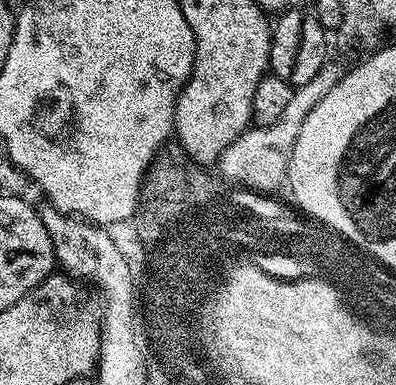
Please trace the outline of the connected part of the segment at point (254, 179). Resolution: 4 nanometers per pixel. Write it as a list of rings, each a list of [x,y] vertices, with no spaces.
[[[327,60],[320,72],[308,80],[308,84],[294,87],[292,100],[284,107],[284,113],[276,124],[247,128],[236,140],[232,140],[232,144],[228,144],[228,148],[224,148],[216,163],[217,173],[229,183],[263,195],[273,195],[274,190],[281,186],[283,189],[290,173],[292,148],[296,148],[296,136],[300,136],[300,128],[304,128],[304,120],[308,120],[308,112],[312,112],[312,108],[316,108],[316,104],[320,104],[320,100],[324,100],[332,88],[336,88],[343,73],[343,67],[338,67],[334,60]]]

